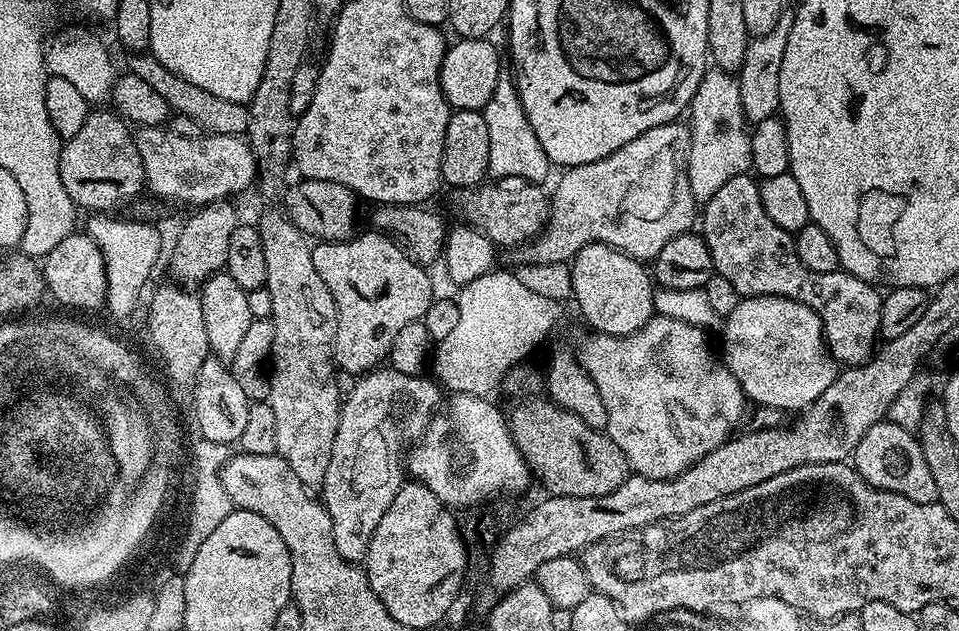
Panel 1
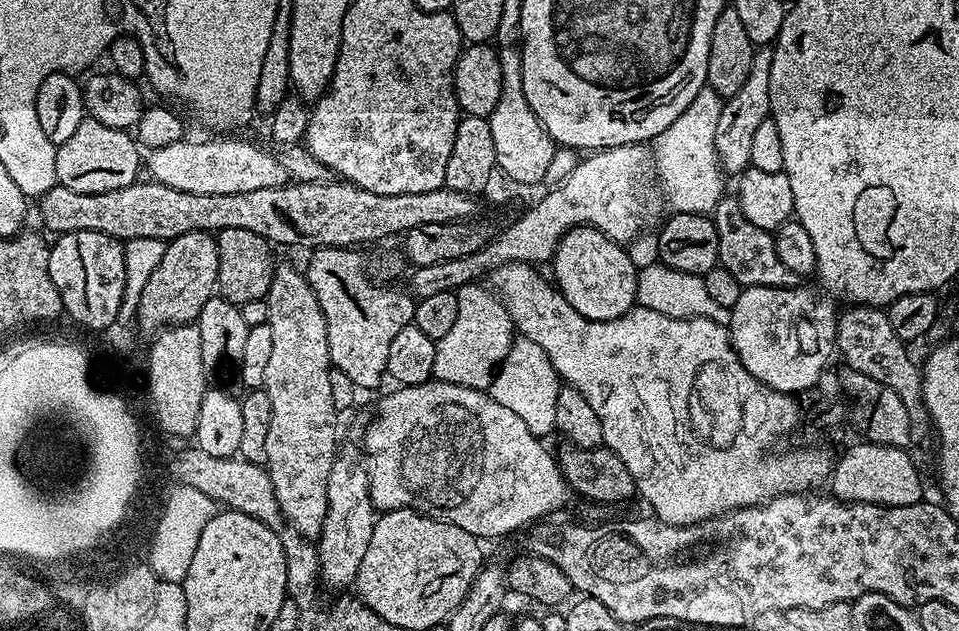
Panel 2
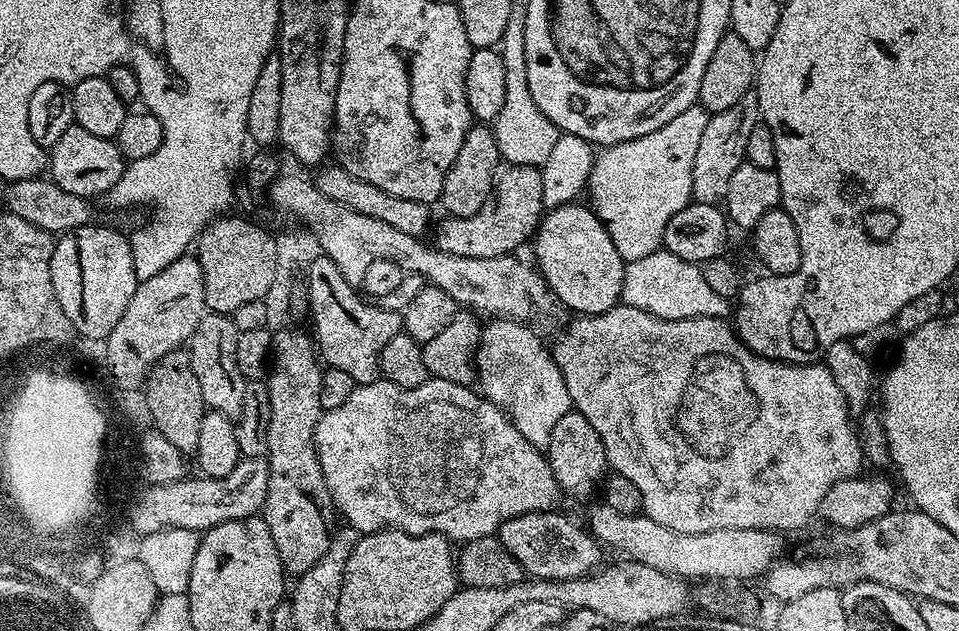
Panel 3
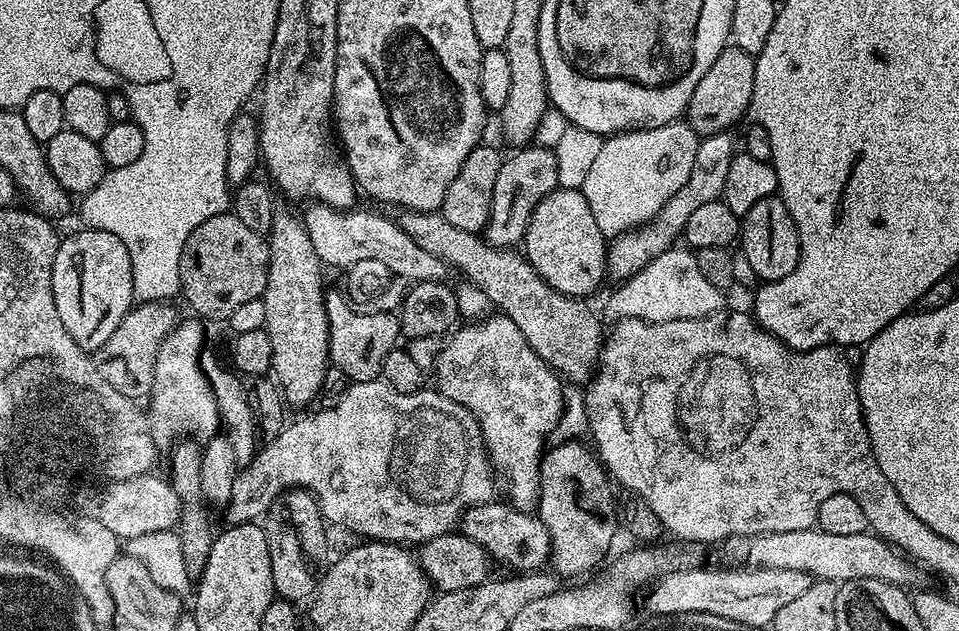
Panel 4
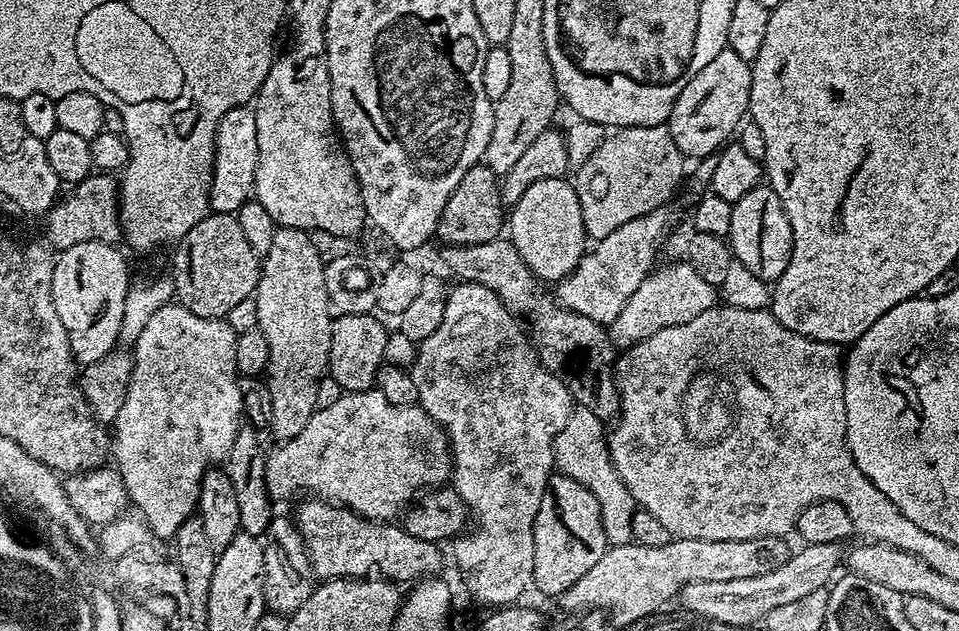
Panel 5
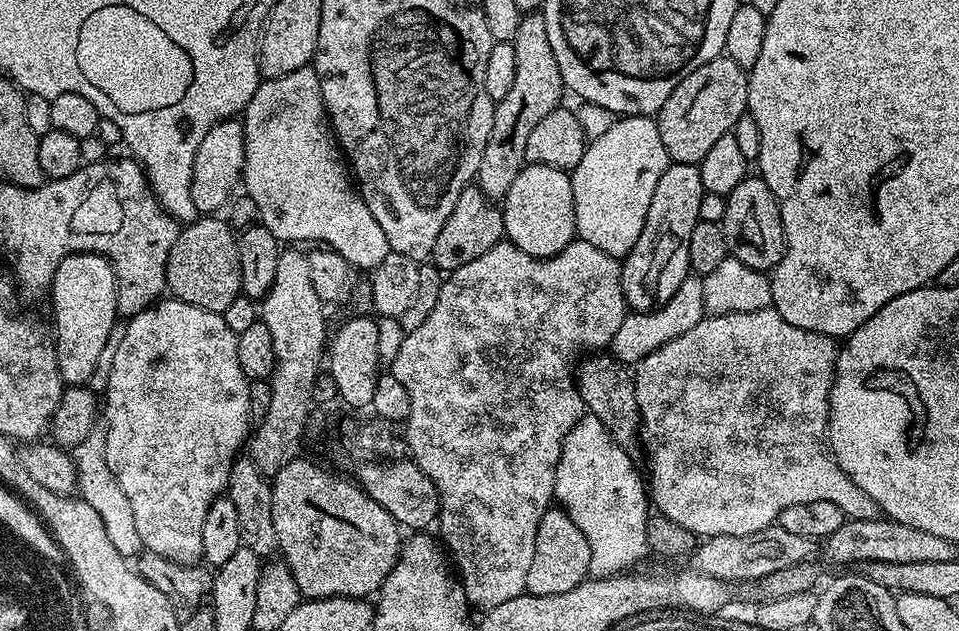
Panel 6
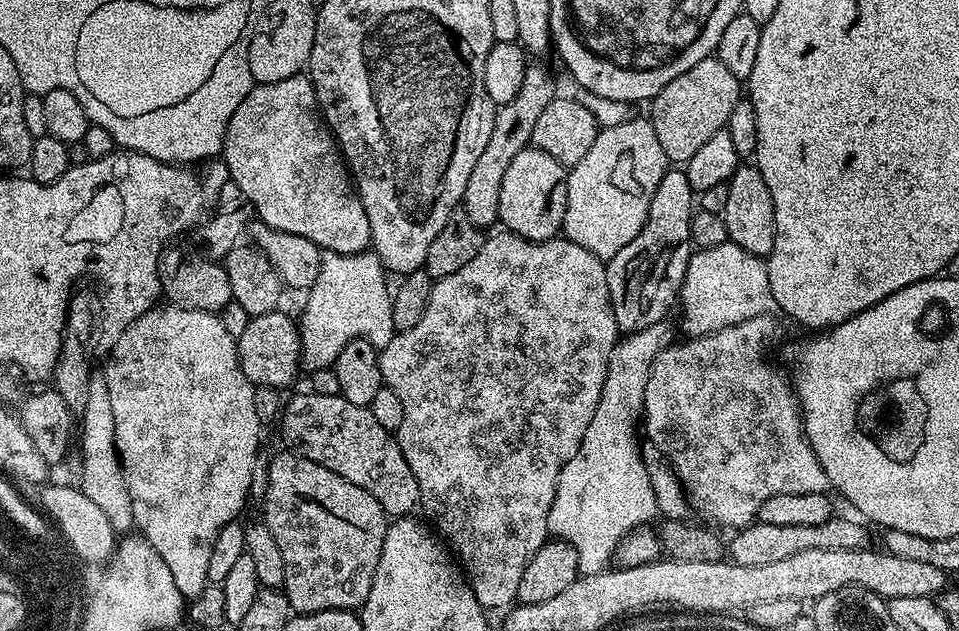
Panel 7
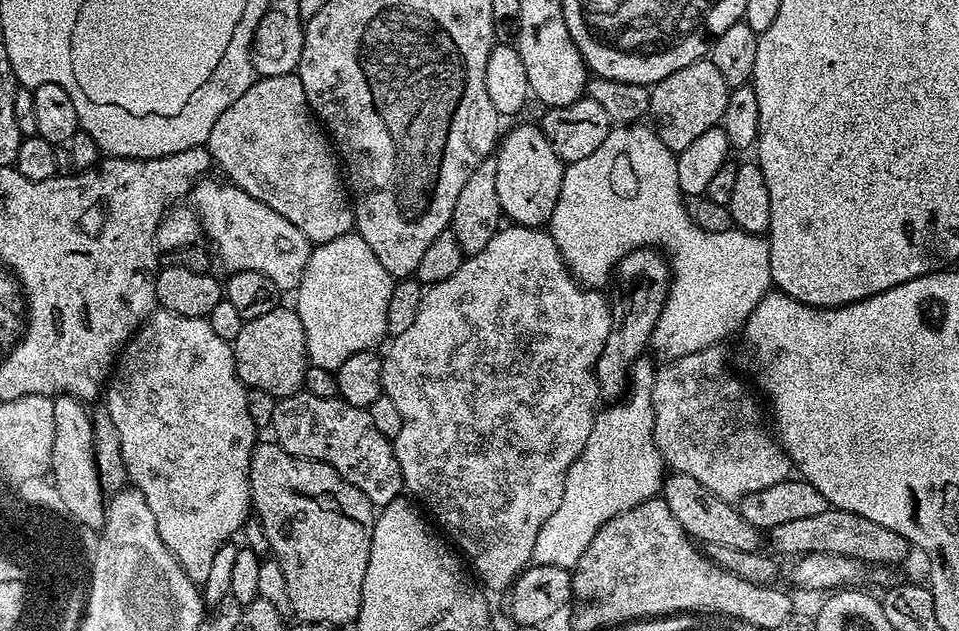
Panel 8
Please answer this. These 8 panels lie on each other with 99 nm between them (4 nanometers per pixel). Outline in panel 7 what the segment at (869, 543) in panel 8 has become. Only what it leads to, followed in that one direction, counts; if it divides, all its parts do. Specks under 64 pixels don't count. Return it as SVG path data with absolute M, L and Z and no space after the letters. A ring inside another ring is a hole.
M834 514L826 522L818 522L818 526L774 526L753 522L741 528L736 536L726 544L726 552L731 563L738 566L767 566L769 562L778 562L781 558L791 558L794 554L802 554L802 550L854 550L863 548L869 543L868 532L859 519L847 520L840 514Z

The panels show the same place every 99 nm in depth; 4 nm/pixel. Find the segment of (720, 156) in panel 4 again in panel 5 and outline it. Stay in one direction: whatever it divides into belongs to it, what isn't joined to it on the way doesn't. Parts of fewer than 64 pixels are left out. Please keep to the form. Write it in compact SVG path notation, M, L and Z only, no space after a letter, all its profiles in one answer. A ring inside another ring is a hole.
M668 206L650 210L645 216L626 222L614 230L614 234L606 234L606 238L595 241L596 249L585 251L575 272L555 285L557 301L572 312L589 316L594 322L605 326L612 324L622 306L630 302L630 294L634 294L657 267L656 247L660 244L660 232L656 228L664 232L671 230L672 212Z

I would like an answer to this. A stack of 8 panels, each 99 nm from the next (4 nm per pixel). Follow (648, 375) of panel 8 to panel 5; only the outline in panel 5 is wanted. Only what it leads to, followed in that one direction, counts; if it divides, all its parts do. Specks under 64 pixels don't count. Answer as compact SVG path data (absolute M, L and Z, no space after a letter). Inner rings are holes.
M686 262L668 264L657 267L644 281L634 294L630 294L630 302L622 306L618 318L607 325L608 337L613 346L623 350L642 342L642 338L650 338L650 334L658 334L658 330L666 330L666 326L682 326L682 322L690 322L698 318L698 314L717 307L717 285L704 281ZM573 407L570 419L558 434L554 442L556 455L555 467L574 482L582 482L594 498L598 498L598 506L602 514L602 526L606 530L612 544L627 544L632 540L632 515L638 511L635 498L626 490L626 482L618 478L618 470L614 470L614 462L608 453L608 437L605 421L599 420L588 408Z

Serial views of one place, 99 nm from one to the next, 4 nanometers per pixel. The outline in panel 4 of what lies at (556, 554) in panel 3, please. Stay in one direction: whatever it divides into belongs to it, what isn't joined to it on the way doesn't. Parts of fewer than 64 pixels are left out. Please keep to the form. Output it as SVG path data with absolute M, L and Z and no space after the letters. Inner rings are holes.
M489 502L464 509L464 515L460 517L458 525L459 531L463 532L466 538L482 545L493 561L501 560L502 563L509 564L512 567L510 569L517 573L543 569L552 555L552 543L550 534L544 523L540 521L539 515L522 512L506 502L496 503Z

